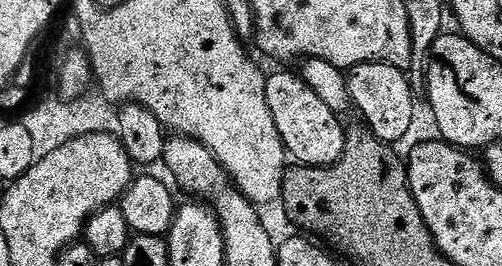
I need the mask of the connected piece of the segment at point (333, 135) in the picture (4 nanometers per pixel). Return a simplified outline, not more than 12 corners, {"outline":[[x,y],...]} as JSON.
{"outline":[[299,73],[267,75],[285,151],[332,166],[346,126]]}

